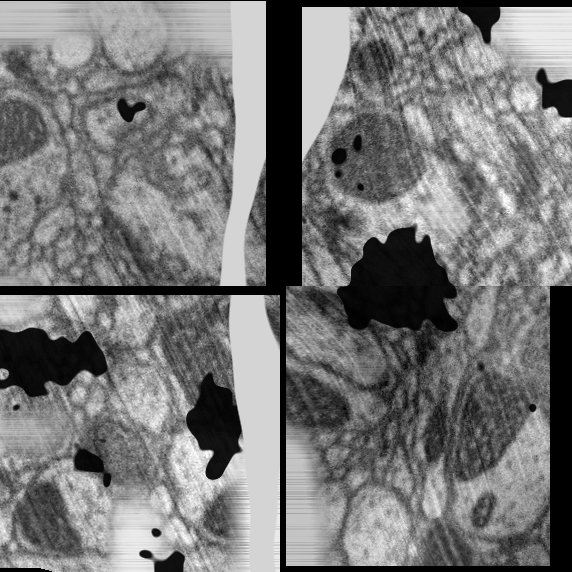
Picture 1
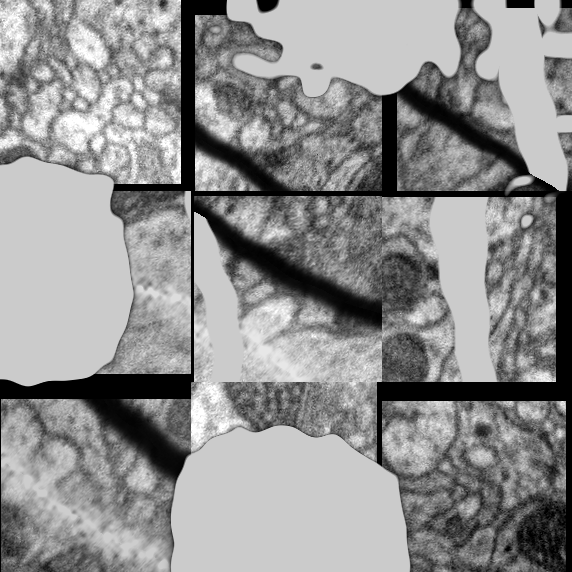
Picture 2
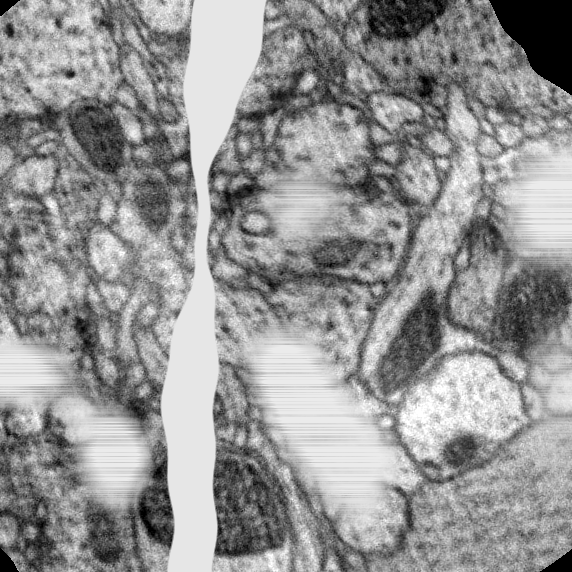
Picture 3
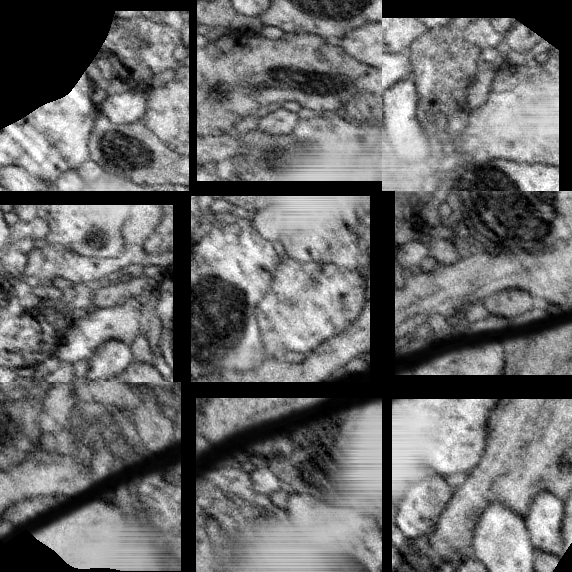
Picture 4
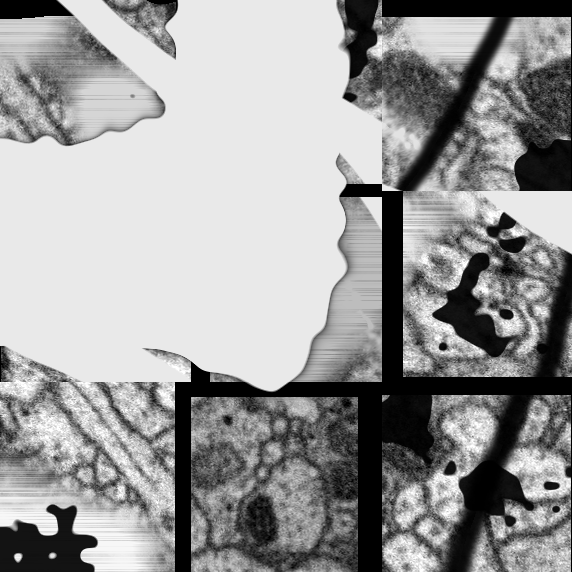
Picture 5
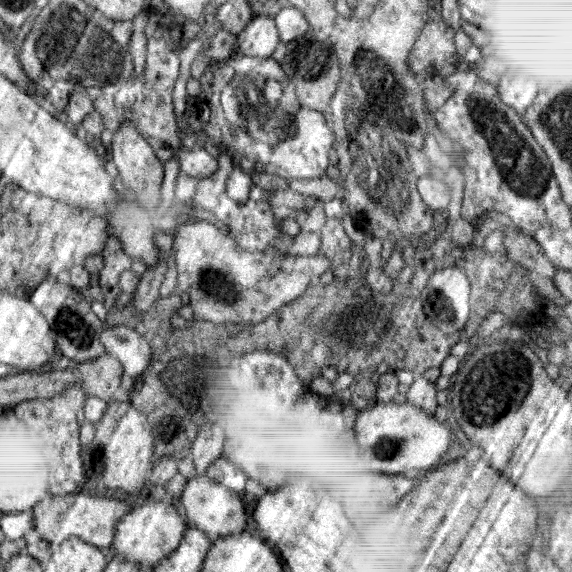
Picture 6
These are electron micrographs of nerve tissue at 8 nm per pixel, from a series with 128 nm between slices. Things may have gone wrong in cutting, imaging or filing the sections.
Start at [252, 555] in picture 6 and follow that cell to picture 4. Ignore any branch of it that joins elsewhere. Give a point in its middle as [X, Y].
[502, 540]

